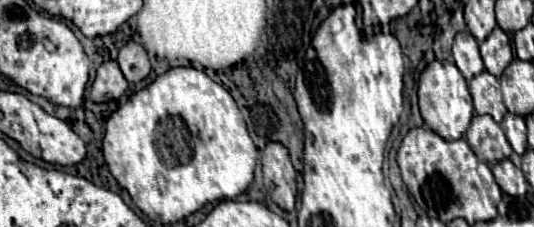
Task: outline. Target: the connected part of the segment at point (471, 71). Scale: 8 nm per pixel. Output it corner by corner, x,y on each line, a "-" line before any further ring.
468,31
456,35
454,45
452,45
452,55
454,55
456,67
460,69
460,73
464,75
466,81
472,81
476,75
480,75
484,71
478,43
474,41
474,37

